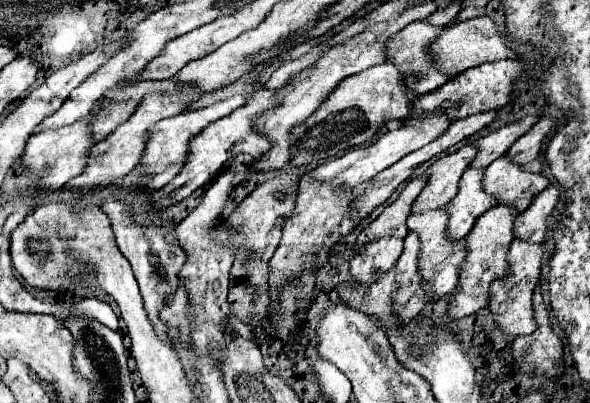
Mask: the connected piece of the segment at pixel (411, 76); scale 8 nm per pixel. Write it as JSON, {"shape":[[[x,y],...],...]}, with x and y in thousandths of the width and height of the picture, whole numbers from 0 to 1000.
{"shape":[[[722,55],[692,60],[688,69],[681,69],[681,79],[675,79],[675,89],[668,89],[668,99],[661,99],[661,109],[654,109],[654,139],[661,139],[664,159],[675,159],[675,174],[681,179],[688,208],[695,208],[695,218],[702,218],[702,228],[708,228],[708,233],[732,228],[766,194],[766,189],[746,184],[725,139],[725,114],[739,89],[746,89],[746,79],[749,79],[749,69],[729,65]]]}

